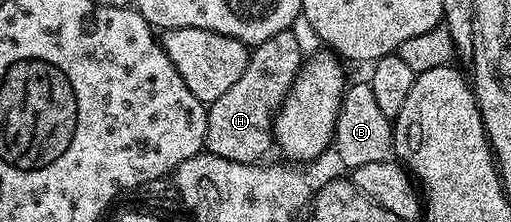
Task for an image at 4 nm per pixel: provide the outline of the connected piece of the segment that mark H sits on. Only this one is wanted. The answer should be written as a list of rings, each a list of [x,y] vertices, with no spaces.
[[[288,29],[257,43],[240,79],[220,99],[209,103],[205,128],[205,149],[209,153],[238,163],[257,163],[273,147],[273,118],[304,61],[302,46],[294,33]]]

